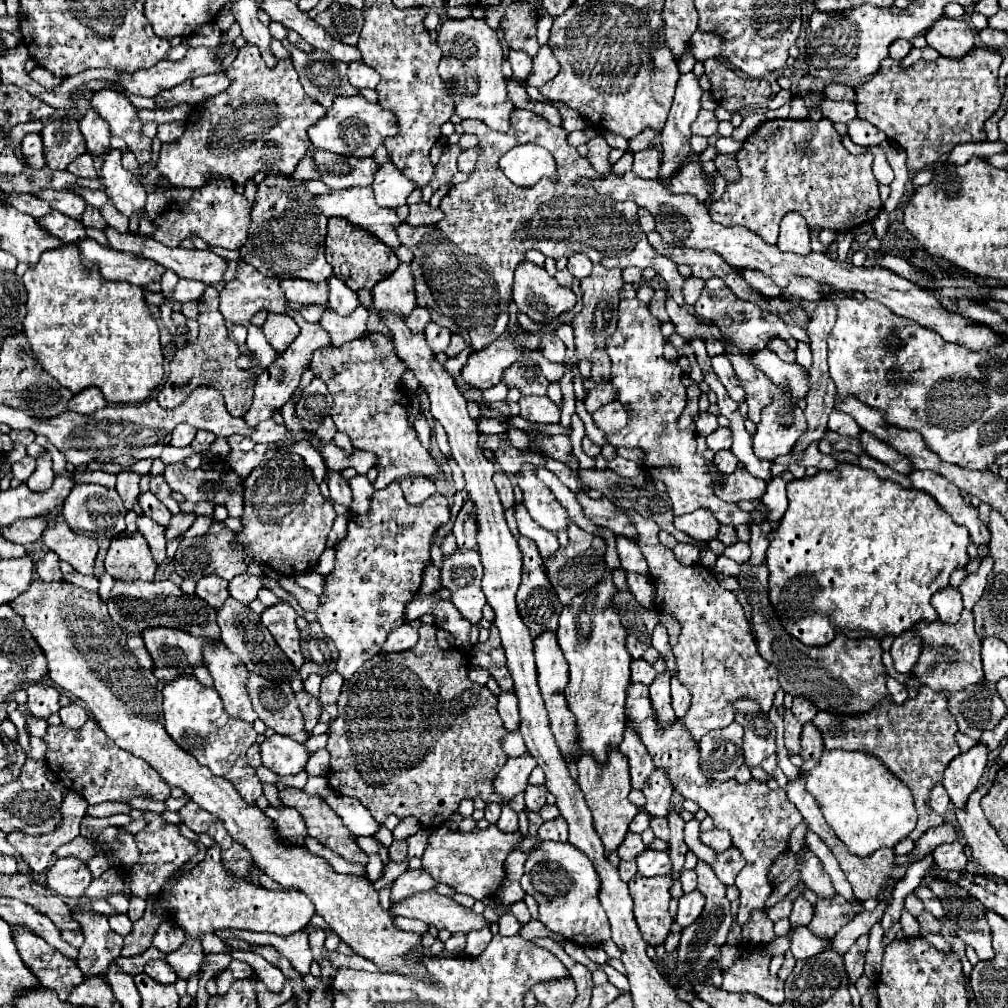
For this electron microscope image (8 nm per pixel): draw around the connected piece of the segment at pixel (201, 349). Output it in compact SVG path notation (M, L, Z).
M207 286L203 298L199 300L199 320L197 320L199 336L195 342L185 344L185 348L175 352L175 356L171 360L169 380L163 384L163 388L157 396L157 402L161 404L161 408L177 406L177 402L183 402L189 396L189 390L193 390L193 386L197 386L197 382L209 382L209 386L221 390L229 414L233 414L235 418L241 418L249 410L249 406L253 402L255 378L249 372L239 370L235 364L235 360L241 356L241 352L239 352L235 340L229 338L225 320L219 312L217 298L219 298L219 292L213 286Z

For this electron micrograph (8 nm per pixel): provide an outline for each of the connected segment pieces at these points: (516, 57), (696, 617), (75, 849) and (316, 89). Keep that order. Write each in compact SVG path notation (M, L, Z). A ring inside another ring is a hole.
M511 50L509 52L509 62L511 62L511 68L513 68L513 76L519 82L525 82L527 74L531 70L531 58L523 50Z
M627 510L627 514L637 526L637 546L651 570L655 584L655 608L675 616L681 624L681 634L673 648L679 668L677 680L691 692L691 708L681 718L683 728L695 742L699 742L707 732L725 728L733 722L731 704L743 696L757 698L761 710L769 712L775 692L779 690L777 670L769 666L769 662L765 662L757 652L749 622L745 620L743 608L735 594L721 588L709 568L683 566L677 562L673 550L659 542L659 526L653 520L643 518L631 510Z
M77 836L73 842L61 846L57 852L55 852L57 858L65 858L65 856L77 856L79 860L89 860L93 856L93 840L89 838L83 838L83 836Z
M291 48L291 54L293 54L293 66L299 74L299 80L305 88L305 92L315 100L319 102L321 106L329 108L333 104L333 98L343 94L343 96L353 96L357 94L357 88L349 84L347 80L347 64L345 62L339 62L339 60L333 60L329 58L327 54L321 54L321 52L301 52L299 48Z

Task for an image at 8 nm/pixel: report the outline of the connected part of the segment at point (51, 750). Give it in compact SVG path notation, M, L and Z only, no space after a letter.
M89 718L81 728L71 730L63 724L49 726L43 736L47 744L47 766L49 770L61 778L63 786L81 794L89 804L101 804L109 800L129 800L135 796L151 794L153 800L167 800L169 786L165 780L141 758L121 750L113 744L105 732L99 728L95 718Z

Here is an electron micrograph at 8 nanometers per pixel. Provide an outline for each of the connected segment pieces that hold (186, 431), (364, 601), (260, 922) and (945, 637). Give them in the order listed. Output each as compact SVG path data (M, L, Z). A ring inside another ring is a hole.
M181 424L181 426L177 426L177 430L173 430L173 440L171 440L171 446L175 446L175 448L185 448L185 446L189 446L191 442L193 442L193 438L195 438L195 428L193 426L189 426L189 424Z
M391 482L385 490L375 490L371 496L371 508L367 514L353 514L349 520L347 536L335 546L335 568L325 576L325 590L315 610L317 622L323 632L337 646L339 658L335 670L343 678L351 678L355 670L369 658L381 652L381 646L389 632L405 624L405 606L417 596L425 562L431 560L431 534L437 526L449 520L447 498L435 492L421 504L409 504L403 496L399 482Z
M219 846L209 848L205 860L179 876L177 880L167 880L163 892L169 898L169 916L177 926L181 926L187 932L187 942L167 954L167 964L175 970L177 978L189 980L191 976L199 974L199 966L203 962L203 948L197 936L203 936L207 932L215 932L221 928L237 928L237 930L251 930L251 932L273 932L279 936L289 936L293 932L303 930L311 916L315 914L313 902L307 898L307 894L291 890L291 892L273 892L261 886L247 884L245 880L235 878L233 874L225 872L221 864Z
M963 610L959 622L953 626L945 626L943 622L921 622L921 626L915 626L915 632L923 638L923 652L911 672L921 680L921 684L929 684L931 690L949 696L953 690L963 690L965 686L983 680L981 638L975 634L971 610Z

